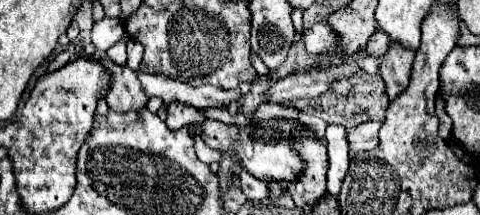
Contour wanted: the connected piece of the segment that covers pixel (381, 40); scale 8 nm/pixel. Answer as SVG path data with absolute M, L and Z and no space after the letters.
M378 30L378 32L370 38L370 42L364 46L364 50L370 52L370 54L376 54L376 56L382 56L382 54L388 50L390 44L392 44L392 40Z

